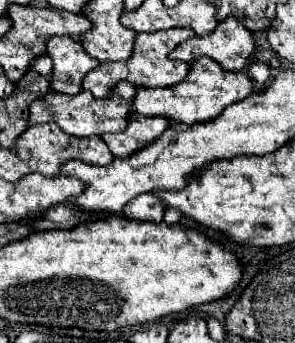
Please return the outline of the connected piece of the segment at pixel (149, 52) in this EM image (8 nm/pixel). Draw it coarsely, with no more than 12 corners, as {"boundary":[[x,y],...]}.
{"boundary":[[191,28],[137,34],[123,78],[139,88],[183,82],[189,64],[171,60]]}

